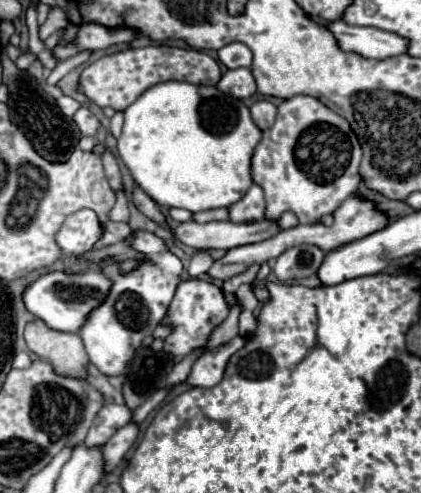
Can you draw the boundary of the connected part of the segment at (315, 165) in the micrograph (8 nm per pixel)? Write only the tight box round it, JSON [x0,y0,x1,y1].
[251,95,361,223]

